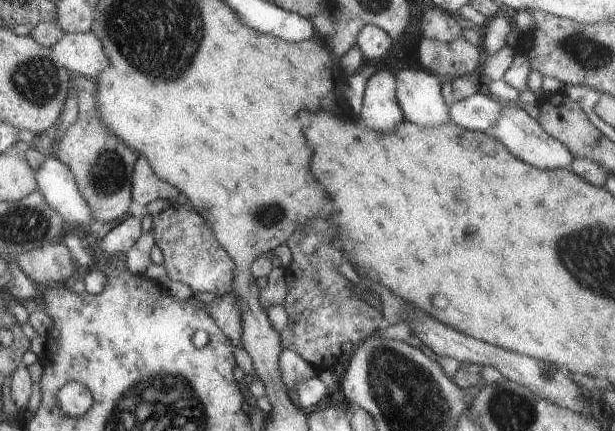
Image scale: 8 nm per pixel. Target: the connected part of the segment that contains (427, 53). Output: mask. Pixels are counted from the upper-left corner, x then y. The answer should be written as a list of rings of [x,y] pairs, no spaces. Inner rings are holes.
[[[424,37],[416,45],[416,60],[424,70],[439,78],[473,77],[482,66],[482,52],[463,38],[438,42]]]

